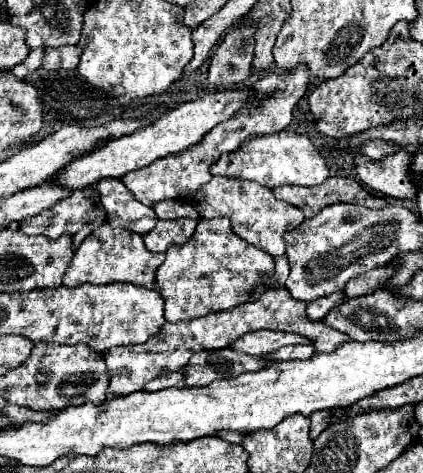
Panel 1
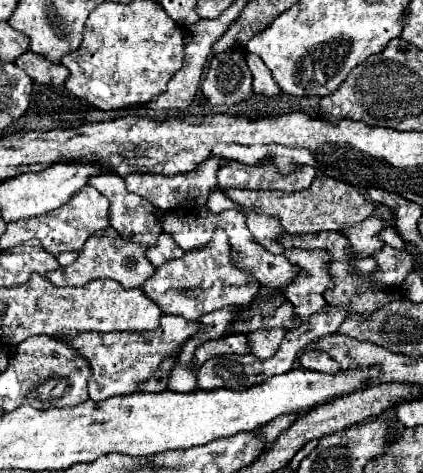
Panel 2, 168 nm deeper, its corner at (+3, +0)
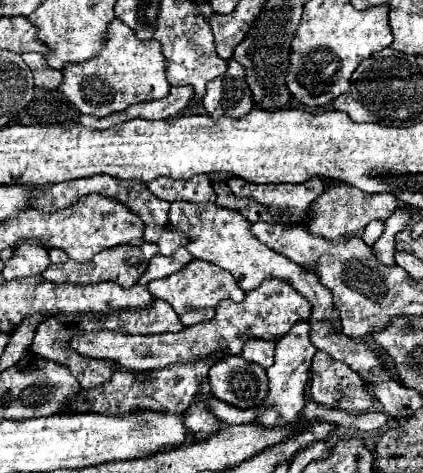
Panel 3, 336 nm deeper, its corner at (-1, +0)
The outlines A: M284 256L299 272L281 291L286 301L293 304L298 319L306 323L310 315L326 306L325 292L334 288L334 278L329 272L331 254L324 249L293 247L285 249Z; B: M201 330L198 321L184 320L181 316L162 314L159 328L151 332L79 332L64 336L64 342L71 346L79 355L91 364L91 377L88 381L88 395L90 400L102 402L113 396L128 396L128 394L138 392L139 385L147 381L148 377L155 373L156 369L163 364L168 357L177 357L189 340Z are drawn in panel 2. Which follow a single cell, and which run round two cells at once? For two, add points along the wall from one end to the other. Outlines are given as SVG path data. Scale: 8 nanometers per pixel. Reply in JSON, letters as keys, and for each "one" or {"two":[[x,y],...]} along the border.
{"A":"one","B":"one"}

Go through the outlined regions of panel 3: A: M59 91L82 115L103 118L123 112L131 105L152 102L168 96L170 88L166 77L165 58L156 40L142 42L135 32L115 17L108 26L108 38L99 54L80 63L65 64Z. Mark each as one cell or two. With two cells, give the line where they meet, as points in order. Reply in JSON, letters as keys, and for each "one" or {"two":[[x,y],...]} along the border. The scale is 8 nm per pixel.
{"A":"one"}

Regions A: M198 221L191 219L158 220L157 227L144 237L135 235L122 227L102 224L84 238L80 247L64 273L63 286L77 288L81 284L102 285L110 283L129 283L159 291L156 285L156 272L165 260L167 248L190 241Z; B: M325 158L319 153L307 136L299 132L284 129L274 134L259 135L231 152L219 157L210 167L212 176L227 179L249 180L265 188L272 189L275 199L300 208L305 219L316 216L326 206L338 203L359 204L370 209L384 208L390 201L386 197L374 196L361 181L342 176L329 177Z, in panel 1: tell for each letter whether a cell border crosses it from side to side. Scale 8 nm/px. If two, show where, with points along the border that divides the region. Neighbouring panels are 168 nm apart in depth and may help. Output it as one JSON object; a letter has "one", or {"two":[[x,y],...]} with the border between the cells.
{"A":{"two":[[143,237],[143,244],[150,251],[164,253]]},"B":{"two":[[329,177],[326,177],[316,185],[306,186],[286,183],[270,188]]}}

